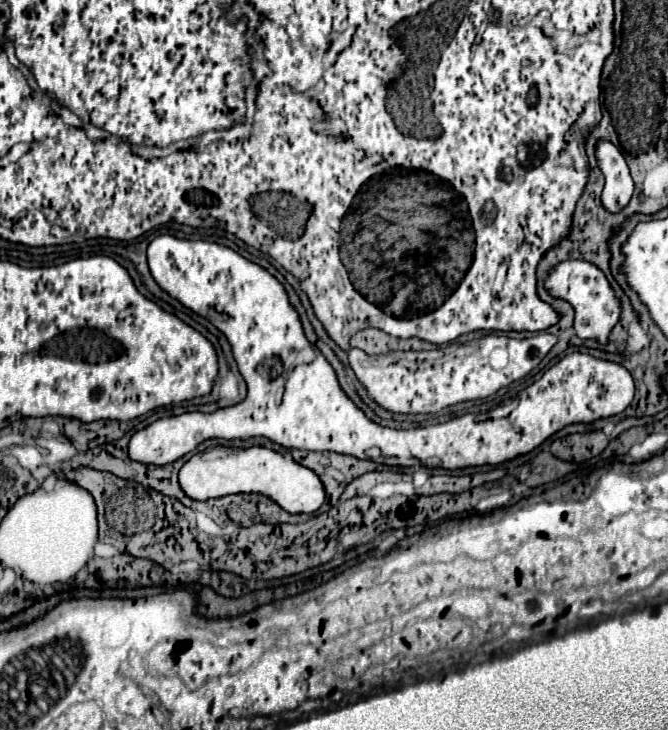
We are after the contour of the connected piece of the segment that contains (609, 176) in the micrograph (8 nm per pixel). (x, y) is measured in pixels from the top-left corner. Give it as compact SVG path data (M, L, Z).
M609 142L597 144L597 158L601 158L601 170L605 174L605 188L601 194L601 204L607 212L621 212L633 194L633 180L629 176L629 166L621 150Z

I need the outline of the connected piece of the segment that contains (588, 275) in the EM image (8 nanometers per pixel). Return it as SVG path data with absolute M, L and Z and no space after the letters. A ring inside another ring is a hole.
M567 260L561 262L545 282L547 290L553 296L559 296L575 308L575 330L581 340L595 340L599 344L609 342L611 330L621 318L621 300L617 298L613 286L609 284L605 272L587 260Z

